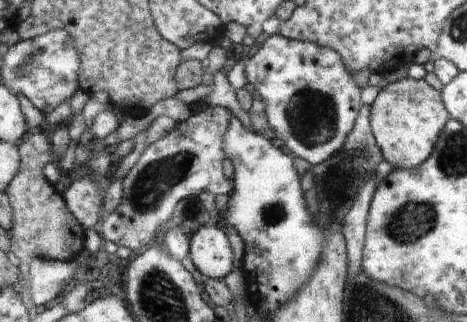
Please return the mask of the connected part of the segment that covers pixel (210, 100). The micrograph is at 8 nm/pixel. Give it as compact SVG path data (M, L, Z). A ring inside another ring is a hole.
M223 66L214 74L215 76L215 90L207 99L205 99L206 105L223 106L232 109L236 112L236 116L244 122L246 128L252 129L249 113L240 106L240 100L238 100L238 92L232 88L230 80L228 80L228 66Z

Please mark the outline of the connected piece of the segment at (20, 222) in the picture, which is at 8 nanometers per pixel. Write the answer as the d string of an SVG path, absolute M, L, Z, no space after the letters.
M32 131L21 145L22 170L7 191L15 210L14 237L11 250L26 263L36 258L70 261L86 250L86 227L70 208L65 196L58 192L54 183L46 179L44 168L57 158L53 142L42 134Z

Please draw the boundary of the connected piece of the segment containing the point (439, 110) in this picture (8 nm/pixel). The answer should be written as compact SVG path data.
M404 76L395 82L382 84L371 104L371 120L373 135L386 162L390 162L394 168L416 168L433 154L451 117L442 101L440 91L428 86L424 79Z

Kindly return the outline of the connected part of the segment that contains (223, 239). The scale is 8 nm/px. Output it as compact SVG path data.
M213 225L203 226L191 238L191 258L207 278L226 278L234 272L234 248L229 233Z

